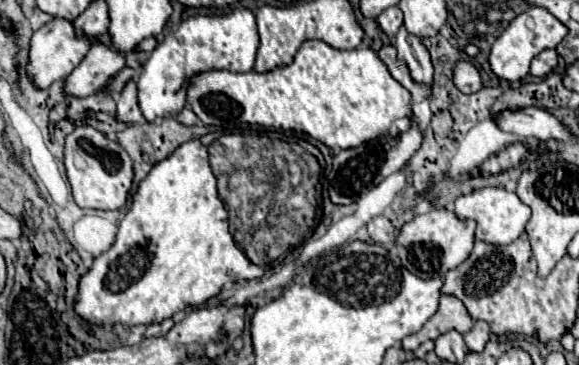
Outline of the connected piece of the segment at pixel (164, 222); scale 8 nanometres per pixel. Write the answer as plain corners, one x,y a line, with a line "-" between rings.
191,139
179,147
177,153
157,163
149,175
141,181
137,193
133,195
133,205
119,223
119,233
109,251
101,253
91,269
79,277
79,289
75,295
75,313
89,325
99,327
135,327
151,325
169,319
173,313
185,307
205,305
207,299
215,297
223,283
259,279
265,275
265,267
253,265
241,249
235,245
227,215
215,215
217,209
217,187
215,175
205,159
197,157
193,149
207,149
201,139

